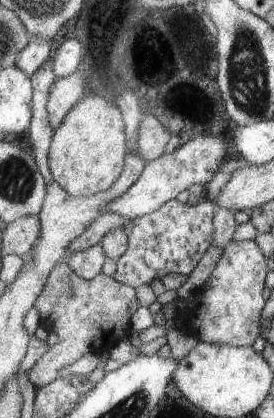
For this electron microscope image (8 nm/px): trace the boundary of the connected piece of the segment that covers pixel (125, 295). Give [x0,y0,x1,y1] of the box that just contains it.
[28,261,142,389]

